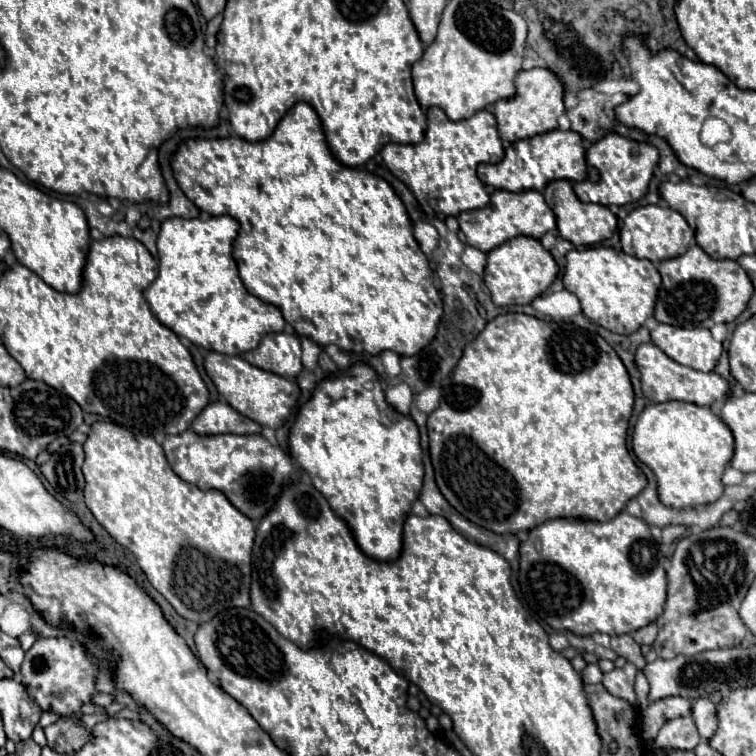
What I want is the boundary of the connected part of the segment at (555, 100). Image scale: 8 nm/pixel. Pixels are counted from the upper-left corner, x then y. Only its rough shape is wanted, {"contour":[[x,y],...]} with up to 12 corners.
{"contour":[[549,68],[517,74],[513,98],[495,102],[505,142],[555,130],[563,80]]}

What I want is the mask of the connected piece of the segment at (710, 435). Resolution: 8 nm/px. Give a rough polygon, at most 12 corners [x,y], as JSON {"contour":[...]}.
{"contour":[[689,402],[647,404],[631,448],[665,506],[721,498],[727,424]]}

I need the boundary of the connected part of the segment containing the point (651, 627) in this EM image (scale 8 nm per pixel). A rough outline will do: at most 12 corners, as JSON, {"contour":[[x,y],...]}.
{"contour":[[655,624],[635,630],[631,636],[637,644],[653,644]]}

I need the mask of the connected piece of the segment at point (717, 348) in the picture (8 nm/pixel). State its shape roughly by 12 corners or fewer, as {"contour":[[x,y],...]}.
{"contour":[[657,324],[651,342],[671,360],[711,372],[721,342],[707,328]]}

